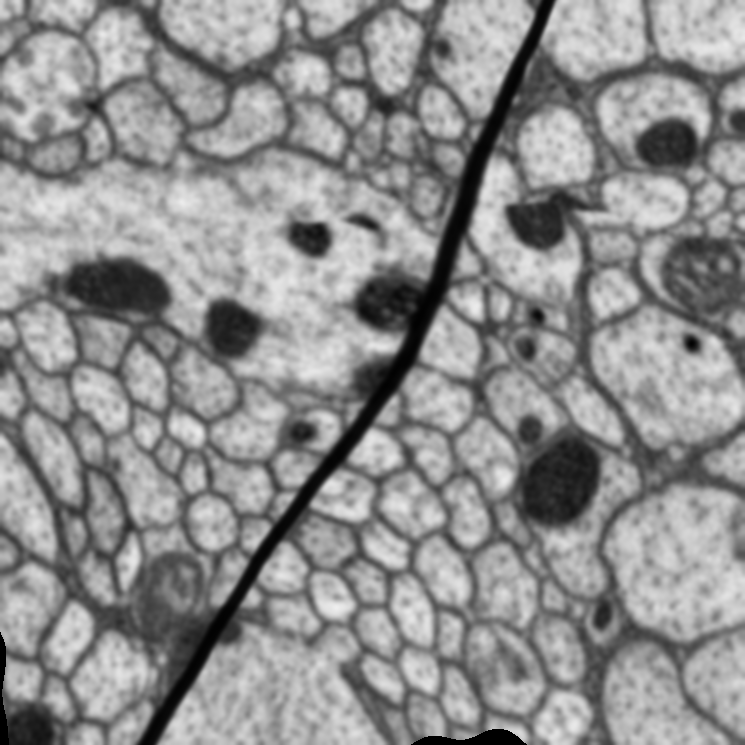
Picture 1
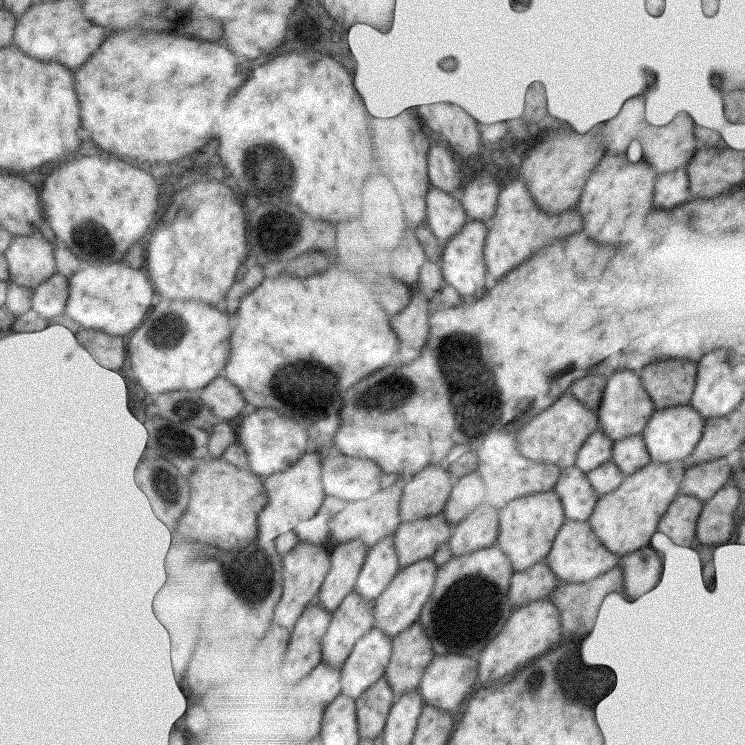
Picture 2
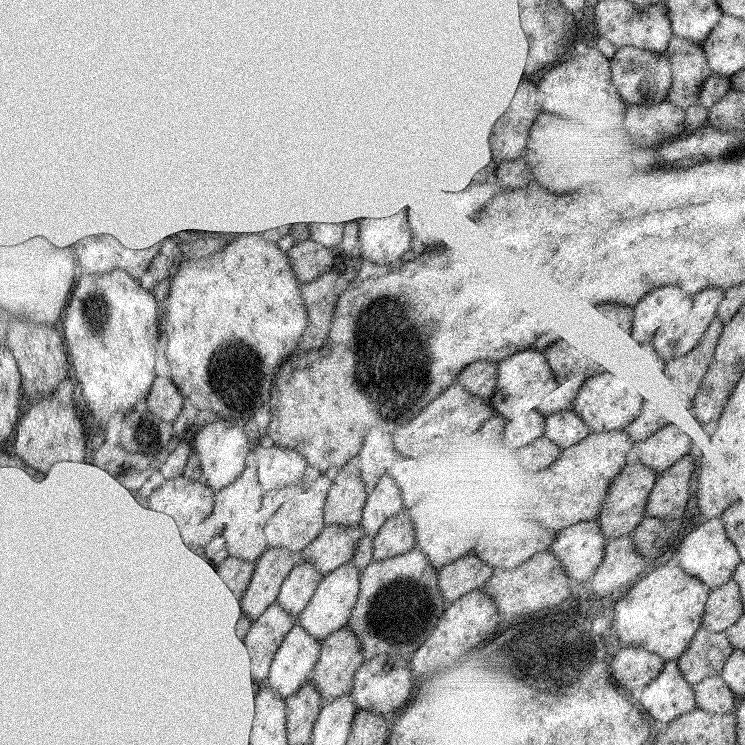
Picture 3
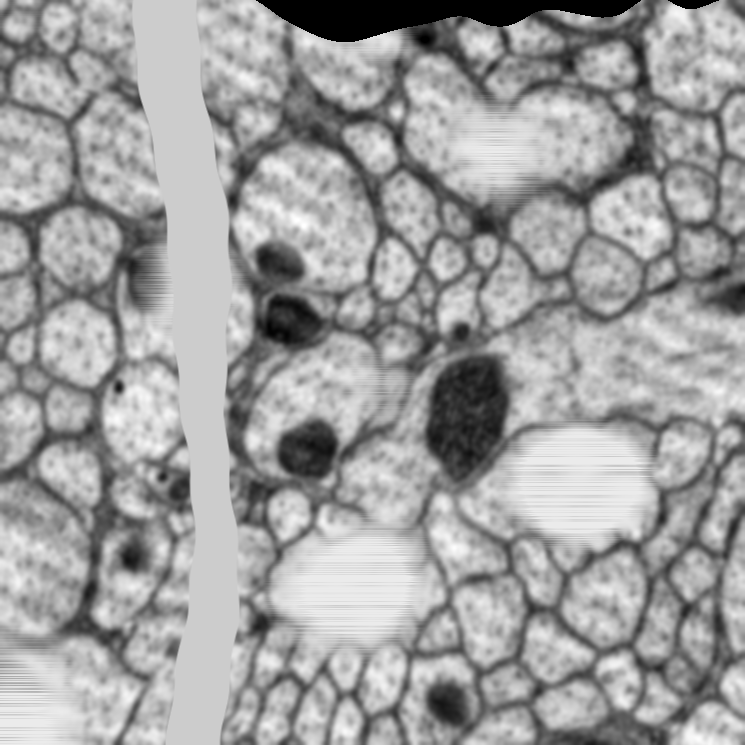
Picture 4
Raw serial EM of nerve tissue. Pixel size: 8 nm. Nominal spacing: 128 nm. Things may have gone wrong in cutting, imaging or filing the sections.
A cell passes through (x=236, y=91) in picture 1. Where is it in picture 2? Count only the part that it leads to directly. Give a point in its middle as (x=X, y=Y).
(x=517, y=231)

